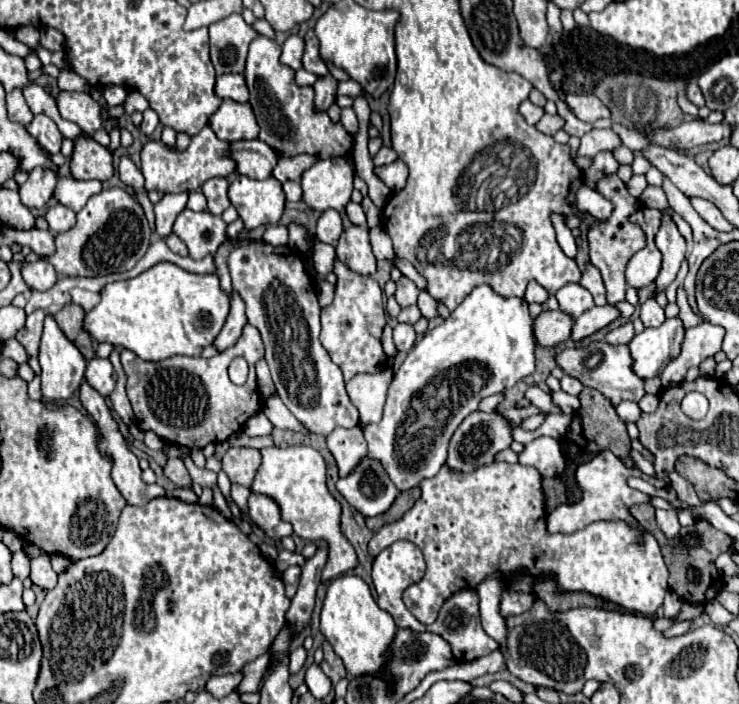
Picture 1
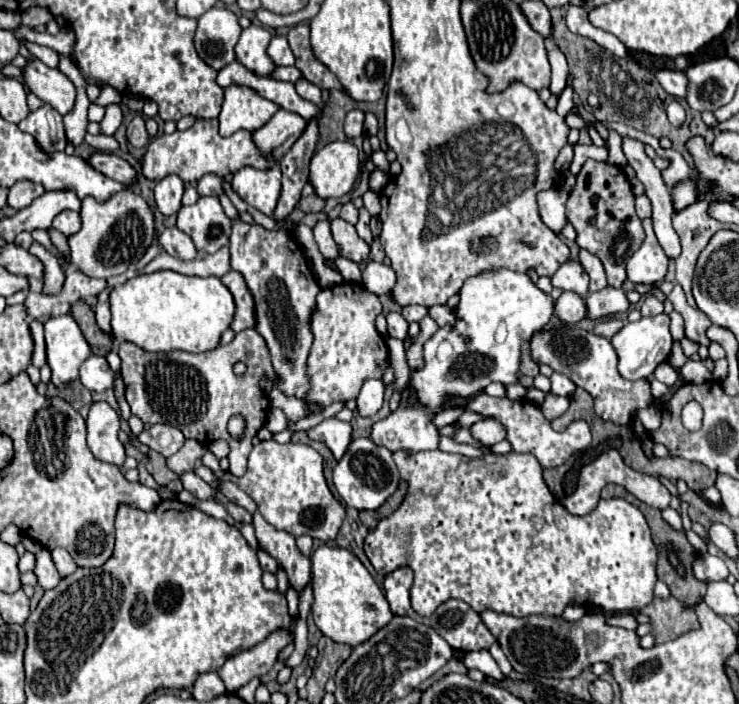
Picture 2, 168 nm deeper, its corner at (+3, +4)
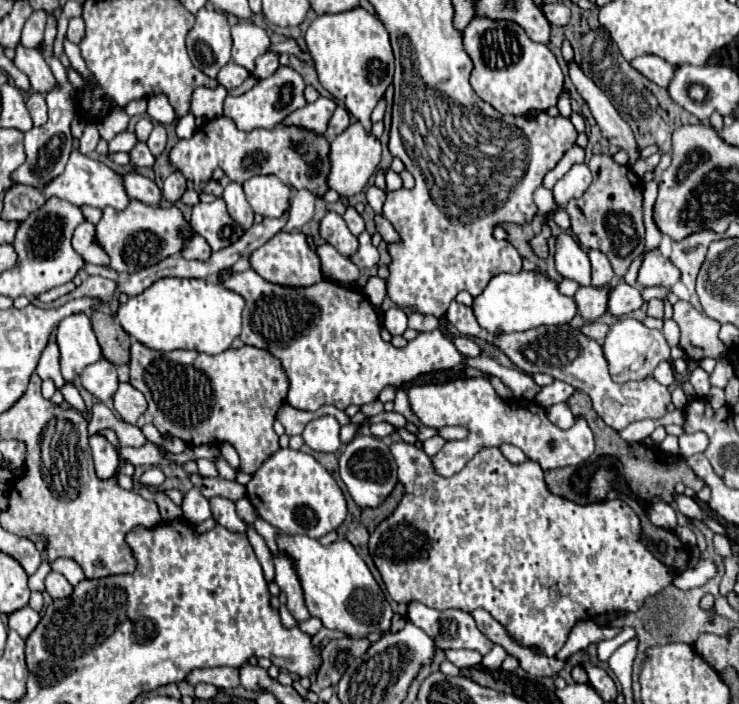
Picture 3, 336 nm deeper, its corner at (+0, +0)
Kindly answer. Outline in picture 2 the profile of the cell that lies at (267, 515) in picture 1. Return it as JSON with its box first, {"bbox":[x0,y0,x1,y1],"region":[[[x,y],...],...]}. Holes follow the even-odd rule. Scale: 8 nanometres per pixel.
{"bbox":[253,511,311,595],"region":[[[259,511],[253,513],[253,527],[261,549],[277,561],[277,565],[287,573],[289,585],[301,595],[311,581],[311,561],[297,549],[295,537],[287,531],[277,531]]]}

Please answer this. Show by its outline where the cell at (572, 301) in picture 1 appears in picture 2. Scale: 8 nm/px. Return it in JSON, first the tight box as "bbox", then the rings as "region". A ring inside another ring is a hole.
{"bbox":[553,261,589,297],"region":[[[565,261],[553,275],[553,287],[561,287],[563,291],[575,291],[581,297],[587,297],[587,287],[589,287],[589,275],[581,267],[579,261]]]}

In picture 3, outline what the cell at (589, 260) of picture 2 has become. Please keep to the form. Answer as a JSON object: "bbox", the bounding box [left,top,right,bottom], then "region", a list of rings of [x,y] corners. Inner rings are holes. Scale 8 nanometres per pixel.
{"bbox":[588,249,614,287],"region":[[[590,249],[588,251],[588,257],[590,257],[590,263],[592,263],[592,287],[604,287],[610,283],[610,279],[614,277],[614,271],[610,267],[610,261],[604,253],[596,251],[596,249]]]}

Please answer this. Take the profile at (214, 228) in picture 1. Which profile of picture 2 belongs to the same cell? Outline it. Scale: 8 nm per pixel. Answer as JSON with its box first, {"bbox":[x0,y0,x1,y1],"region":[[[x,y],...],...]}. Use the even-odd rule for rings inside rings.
{"bbox":[177,197,231,253],"region":[[[199,197],[195,205],[181,207],[177,213],[177,227],[193,239],[199,251],[215,253],[229,245],[231,221],[217,197]]]}

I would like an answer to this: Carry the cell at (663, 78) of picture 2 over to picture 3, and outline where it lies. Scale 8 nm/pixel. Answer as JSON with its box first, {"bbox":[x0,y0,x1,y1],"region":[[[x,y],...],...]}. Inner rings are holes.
{"bbox":[630,55,674,89],"region":[[[642,55],[630,61],[634,69],[638,69],[644,77],[654,81],[656,85],[668,89],[670,81],[674,79],[674,67],[656,55]]]}

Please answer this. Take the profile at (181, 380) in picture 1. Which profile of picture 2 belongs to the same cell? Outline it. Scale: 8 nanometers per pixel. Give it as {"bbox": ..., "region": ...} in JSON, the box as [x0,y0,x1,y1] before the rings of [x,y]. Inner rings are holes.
{"bbox":[119,329,277,477],"region":[[[245,329],[237,333],[229,345],[219,345],[217,349],[205,353],[187,353],[179,349],[169,353],[149,353],[135,343],[125,341],[119,345],[119,357],[123,361],[121,375],[125,381],[125,399],[135,417],[139,417],[145,425],[173,425],[181,429],[187,439],[195,439],[203,445],[209,445],[215,433],[215,439],[225,439],[231,447],[231,475],[241,477],[247,471],[247,457],[253,449],[251,441],[265,425],[269,411],[269,399],[259,387],[259,379],[277,379],[277,373],[269,363],[269,347],[265,347],[265,339],[261,339],[255,329]],[[237,361],[247,365],[245,375],[235,375],[233,365]],[[235,413],[247,419],[243,441],[235,441],[227,433],[227,421]]]}

